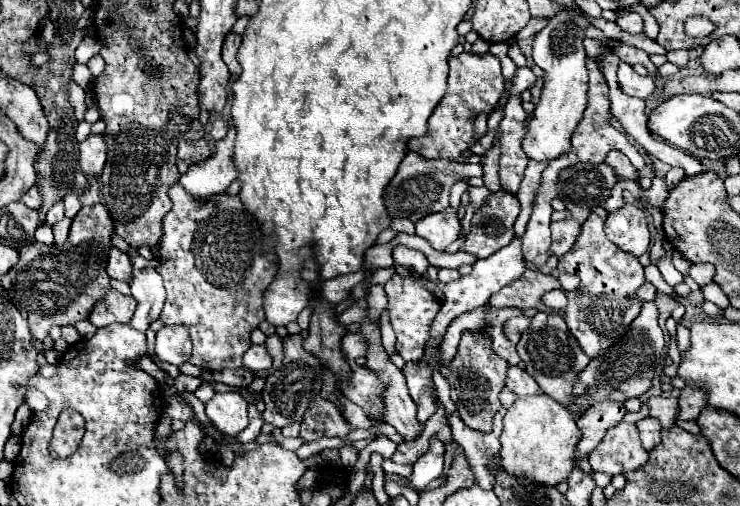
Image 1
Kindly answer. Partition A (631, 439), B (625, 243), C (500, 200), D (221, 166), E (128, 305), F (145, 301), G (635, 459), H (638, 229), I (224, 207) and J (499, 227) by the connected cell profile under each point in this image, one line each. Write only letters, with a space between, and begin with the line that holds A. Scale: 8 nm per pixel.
A G
B H
C J
D
E
F
I

